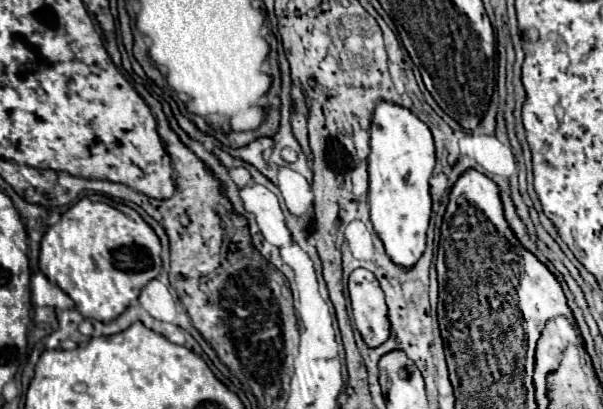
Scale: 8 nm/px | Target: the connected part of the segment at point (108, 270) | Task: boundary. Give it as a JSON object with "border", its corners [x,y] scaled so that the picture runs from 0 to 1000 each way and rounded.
{"border":[[[141,479],[71,577],[65,660],[124,738],[141,778],[184,787],[231,729],[244,689],[264,675],[267,592],[227,518],[221,538],[221,523],[207,528],[201,513]]]}

